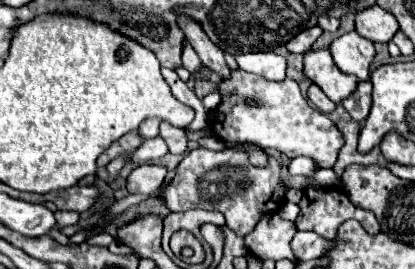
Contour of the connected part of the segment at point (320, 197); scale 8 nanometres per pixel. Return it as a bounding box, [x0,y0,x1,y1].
[296,186,380,240]

